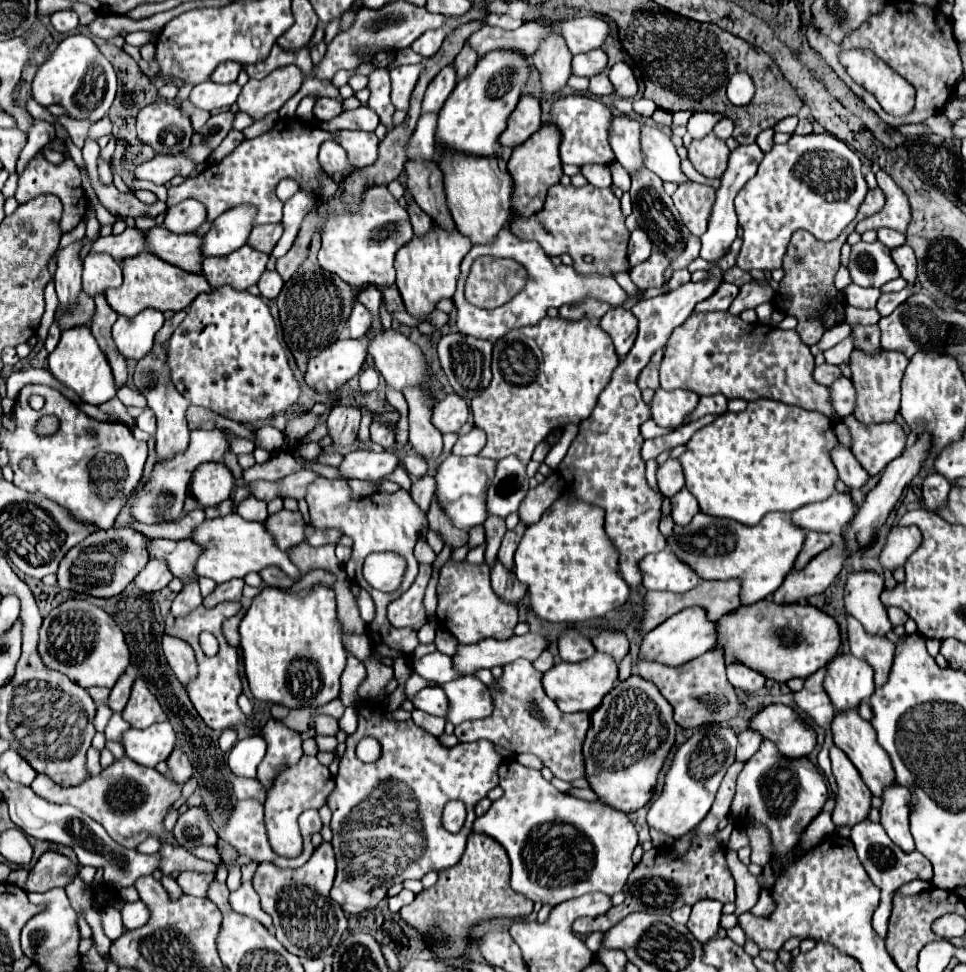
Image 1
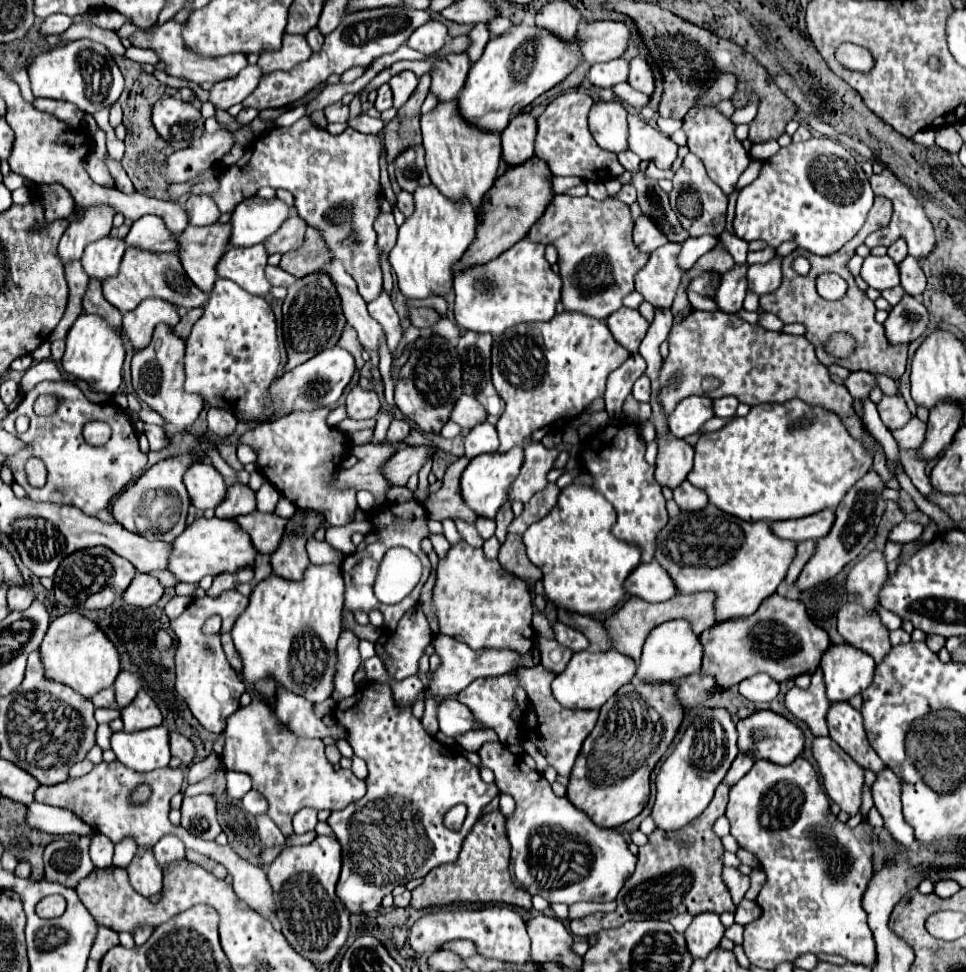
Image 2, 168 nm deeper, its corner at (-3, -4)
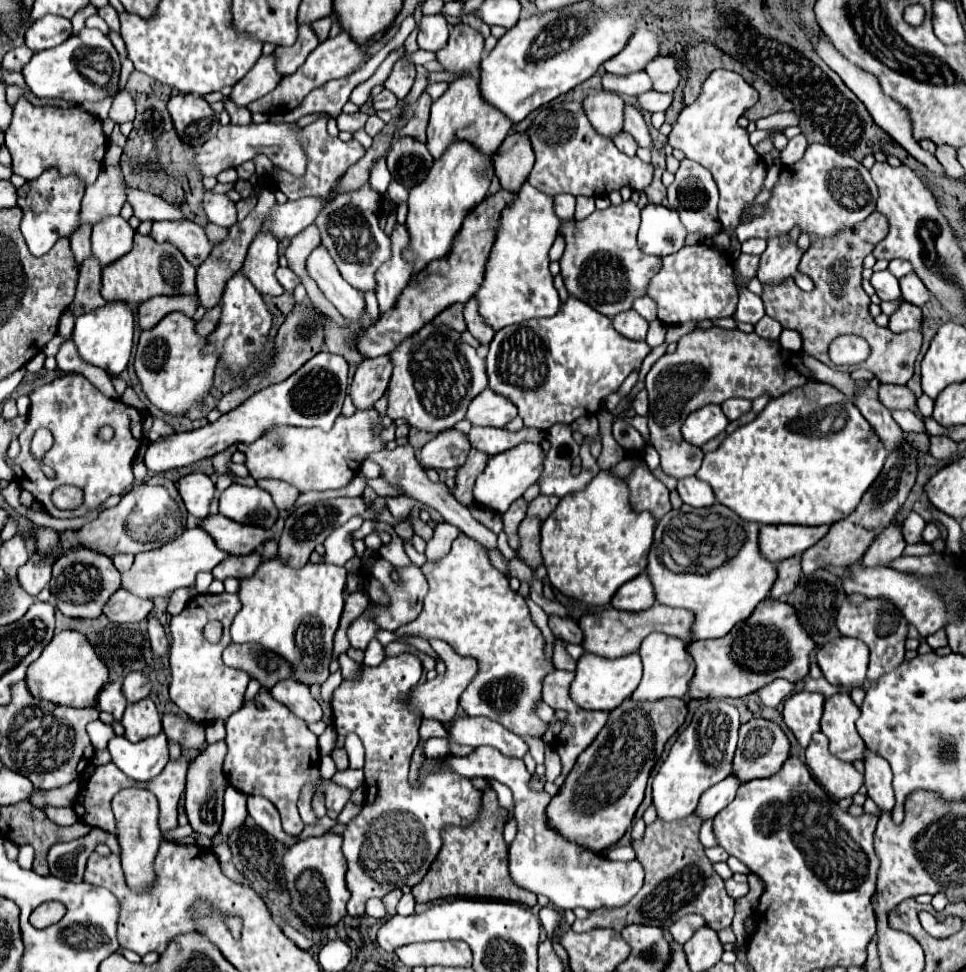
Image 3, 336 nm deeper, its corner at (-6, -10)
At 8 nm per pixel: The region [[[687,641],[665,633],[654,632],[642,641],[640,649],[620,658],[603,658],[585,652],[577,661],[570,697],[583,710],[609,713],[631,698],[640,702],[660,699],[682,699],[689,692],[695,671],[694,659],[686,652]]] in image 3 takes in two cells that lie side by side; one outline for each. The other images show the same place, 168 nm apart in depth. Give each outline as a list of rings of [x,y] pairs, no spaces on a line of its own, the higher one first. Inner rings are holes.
[[[665,633],[649,634],[637,650],[643,665],[643,675],[638,688],[631,694],[631,700],[652,703],[660,699],[684,698],[689,692],[690,680],[695,671],[694,659],[686,652],[687,644],[687,641]]]
[[[638,651],[614,659],[585,652],[577,661],[570,697],[583,710],[609,713],[614,708],[620,707],[624,700],[631,698],[631,694],[641,682],[642,675],[643,665]]]

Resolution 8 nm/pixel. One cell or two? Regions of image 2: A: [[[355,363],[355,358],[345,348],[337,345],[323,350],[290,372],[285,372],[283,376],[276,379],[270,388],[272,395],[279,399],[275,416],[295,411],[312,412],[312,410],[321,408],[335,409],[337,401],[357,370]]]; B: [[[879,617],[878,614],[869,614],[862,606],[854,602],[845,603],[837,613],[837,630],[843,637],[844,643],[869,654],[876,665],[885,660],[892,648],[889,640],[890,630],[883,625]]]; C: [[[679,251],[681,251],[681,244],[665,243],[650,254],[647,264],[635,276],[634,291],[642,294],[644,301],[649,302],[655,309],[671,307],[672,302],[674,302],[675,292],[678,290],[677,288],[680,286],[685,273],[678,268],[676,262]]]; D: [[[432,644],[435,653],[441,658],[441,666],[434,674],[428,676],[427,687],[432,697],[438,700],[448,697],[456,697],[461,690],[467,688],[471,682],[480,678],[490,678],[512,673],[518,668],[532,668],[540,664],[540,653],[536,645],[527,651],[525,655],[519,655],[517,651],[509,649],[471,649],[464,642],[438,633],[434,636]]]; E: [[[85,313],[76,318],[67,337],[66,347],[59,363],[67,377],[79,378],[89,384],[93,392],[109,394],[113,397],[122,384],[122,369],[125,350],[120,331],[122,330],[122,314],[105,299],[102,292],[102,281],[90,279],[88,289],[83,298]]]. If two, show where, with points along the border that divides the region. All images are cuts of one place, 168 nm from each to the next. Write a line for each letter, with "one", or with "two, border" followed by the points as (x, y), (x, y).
A: one
B: one
C: one
D: one
E: two, border (85, 313), (88, 312), (102, 317), (119, 333)

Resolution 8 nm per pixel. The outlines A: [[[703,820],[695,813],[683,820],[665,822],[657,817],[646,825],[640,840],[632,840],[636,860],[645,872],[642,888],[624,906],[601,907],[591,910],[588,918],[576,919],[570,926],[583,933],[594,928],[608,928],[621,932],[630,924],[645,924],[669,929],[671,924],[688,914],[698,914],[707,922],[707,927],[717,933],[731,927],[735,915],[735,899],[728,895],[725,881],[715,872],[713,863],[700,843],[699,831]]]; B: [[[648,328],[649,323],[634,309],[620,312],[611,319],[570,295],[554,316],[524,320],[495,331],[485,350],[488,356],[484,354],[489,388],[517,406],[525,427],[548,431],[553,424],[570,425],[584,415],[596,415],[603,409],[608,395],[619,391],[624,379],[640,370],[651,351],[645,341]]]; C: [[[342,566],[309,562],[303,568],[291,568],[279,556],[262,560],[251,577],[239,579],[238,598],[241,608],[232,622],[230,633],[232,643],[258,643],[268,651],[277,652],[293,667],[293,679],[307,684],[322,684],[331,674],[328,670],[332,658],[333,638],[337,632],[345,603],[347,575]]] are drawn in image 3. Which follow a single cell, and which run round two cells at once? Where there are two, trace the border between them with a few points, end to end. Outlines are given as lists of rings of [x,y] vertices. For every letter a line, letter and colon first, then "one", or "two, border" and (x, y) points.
A: one
B: two, border (612, 319), (613, 327), (621, 335), (630, 339), (644, 341)
C: one

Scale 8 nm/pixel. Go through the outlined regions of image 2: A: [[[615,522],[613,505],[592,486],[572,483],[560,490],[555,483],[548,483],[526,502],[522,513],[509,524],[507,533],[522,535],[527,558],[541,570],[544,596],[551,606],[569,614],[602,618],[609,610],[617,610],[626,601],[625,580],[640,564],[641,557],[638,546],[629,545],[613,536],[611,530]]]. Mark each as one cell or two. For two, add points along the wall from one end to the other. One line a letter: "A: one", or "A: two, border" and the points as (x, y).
A: two, border (560, 490), (553, 507), (543, 517), (535, 521), (522, 535)

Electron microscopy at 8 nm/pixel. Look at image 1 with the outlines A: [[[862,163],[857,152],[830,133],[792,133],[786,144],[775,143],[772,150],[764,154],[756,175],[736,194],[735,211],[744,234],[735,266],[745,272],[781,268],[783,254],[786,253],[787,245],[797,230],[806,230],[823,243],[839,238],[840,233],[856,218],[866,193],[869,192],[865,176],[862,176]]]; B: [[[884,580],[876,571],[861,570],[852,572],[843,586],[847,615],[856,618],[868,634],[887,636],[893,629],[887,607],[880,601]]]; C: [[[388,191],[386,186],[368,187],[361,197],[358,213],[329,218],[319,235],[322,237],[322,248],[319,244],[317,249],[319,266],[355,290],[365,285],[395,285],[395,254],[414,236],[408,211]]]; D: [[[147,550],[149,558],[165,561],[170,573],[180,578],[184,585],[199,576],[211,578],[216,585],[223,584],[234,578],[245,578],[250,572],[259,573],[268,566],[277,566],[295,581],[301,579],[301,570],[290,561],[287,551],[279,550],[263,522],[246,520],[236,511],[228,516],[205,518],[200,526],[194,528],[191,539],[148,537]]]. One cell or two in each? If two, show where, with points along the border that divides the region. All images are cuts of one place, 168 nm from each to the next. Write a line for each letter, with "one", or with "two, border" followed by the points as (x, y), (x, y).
A: one
B: one
C: one
D: two, border (190, 539), (200, 548), (200, 552), (193, 563), (193, 572), (197, 577)

